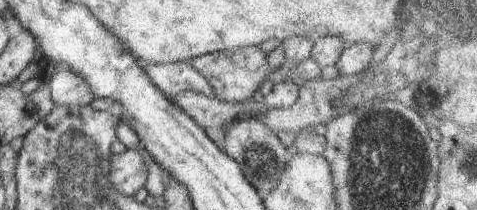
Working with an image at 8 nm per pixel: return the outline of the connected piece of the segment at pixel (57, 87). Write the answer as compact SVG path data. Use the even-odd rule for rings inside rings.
M62 64L55 65L47 85L50 97L57 106L87 106L94 99L85 81Z

